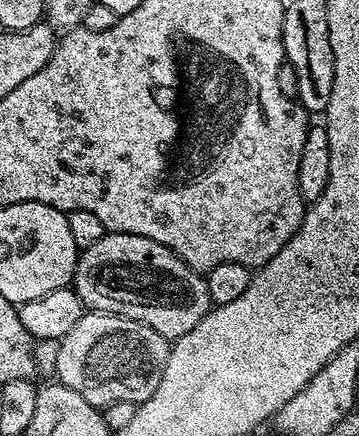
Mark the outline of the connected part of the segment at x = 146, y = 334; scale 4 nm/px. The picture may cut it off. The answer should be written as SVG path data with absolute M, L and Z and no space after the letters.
M85 312L58 343L55 369L58 381L100 408L121 404L123 400L136 404L149 400L157 392L169 349L168 339L161 337L152 326L98 312Z

